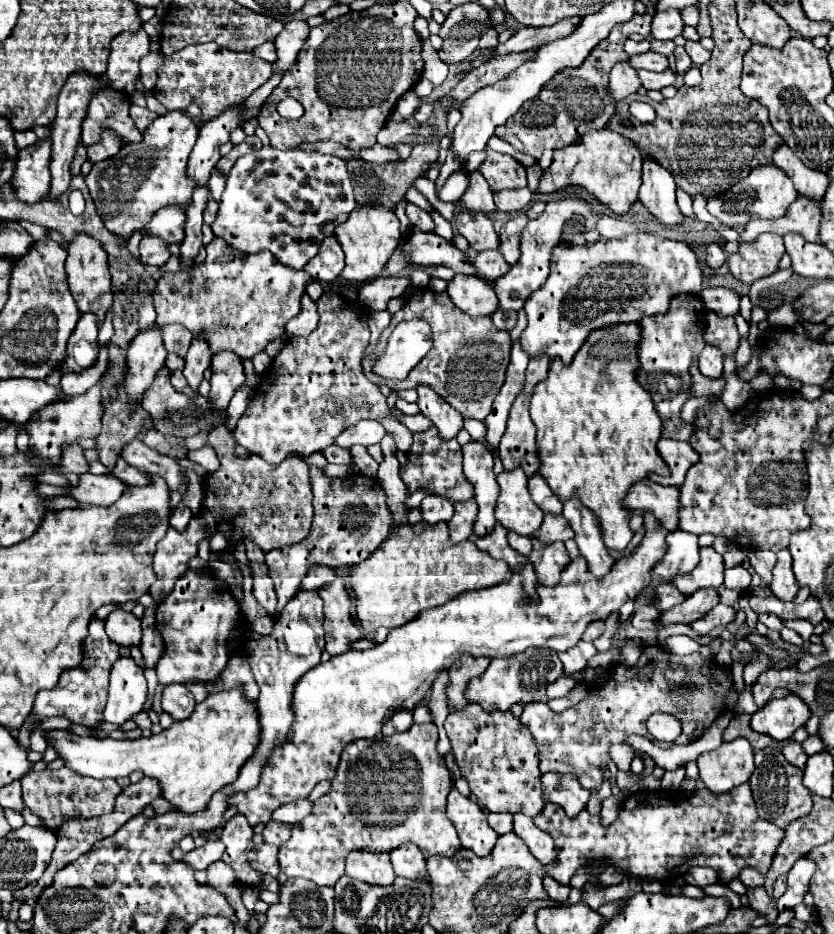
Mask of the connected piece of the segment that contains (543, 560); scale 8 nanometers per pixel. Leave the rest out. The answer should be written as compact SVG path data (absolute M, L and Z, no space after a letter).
M532 539L533 549L529 555L529 561L535 563L537 583L553 587L559 583L559 573L565 569L565 565L571 561L564 543L543 545L538 539Z

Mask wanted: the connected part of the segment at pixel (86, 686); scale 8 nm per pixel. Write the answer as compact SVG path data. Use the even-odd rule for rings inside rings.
M93 619L91 625L89 625L89 635L87 639L83 641L83 661L81 661L81 667L79 669L73 669L73 671L65 671L65 675L61 675L57 687L49 689L49 691L39 691L37 693L37 699L35 699L35 705L33 705L33 713L37 715L35 717L35 723L45 719L45 717L51 717L51 715L63 715L67 719L71 719L73 723L81 723L81 725L87 725L87 727L95 727L99 721L103 721L101 713L103 713L103 707L107 703L107 685L109 685L109 671L111 671L111 665L115 663L115 659L119 657L119 647L117 643L113 643L107 635L105 635L105 625L103 621L99 619Z

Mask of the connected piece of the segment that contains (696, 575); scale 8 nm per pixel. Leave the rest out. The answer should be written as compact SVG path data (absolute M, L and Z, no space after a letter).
M701 547L701 561L689 573L679 573L671 583L685 595L695 593L703 587L721 587L723 585L723 557L713 547Z

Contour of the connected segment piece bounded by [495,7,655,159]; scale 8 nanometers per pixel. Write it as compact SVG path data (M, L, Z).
M653 7L645 15L635 15L631 21L613 27L609 37L605 37L581 63L581 67L569 67L565 71L557 71L553 81L545 83L541 95L537 99L529 99L521 105L521 111L507 119L505 125L497 127L495 135L503 141L511 143L515 151L531 155L539 159L545 149L561 149L571 145L589 129L601 129L615 115L615 103L609 99L609 71L617 61L625 61L627 53L623 51L623 43L631 33L639 33L643 37L651 31Z

